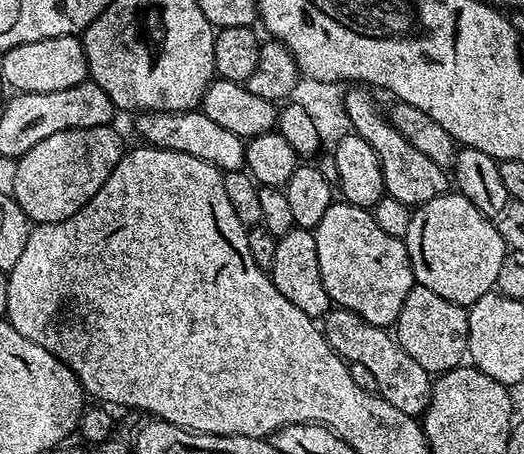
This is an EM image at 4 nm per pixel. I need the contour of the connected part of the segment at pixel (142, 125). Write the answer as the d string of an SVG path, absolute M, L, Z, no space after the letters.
M201 110L188 112L148 112L137 113L138 121L134 128L143 145L152 148L168 148L177 152L192 154L209 164L215 165L223 172L237 172L245 167L246 147L243 137L229 133L224 126L217 125L213 118L208 118Z

